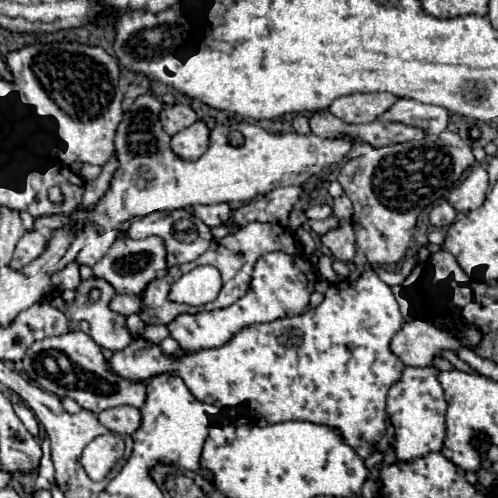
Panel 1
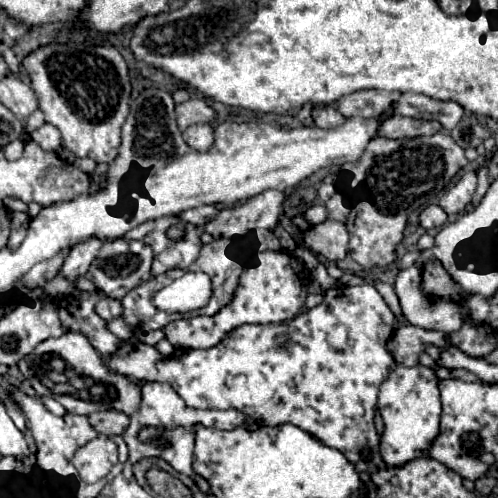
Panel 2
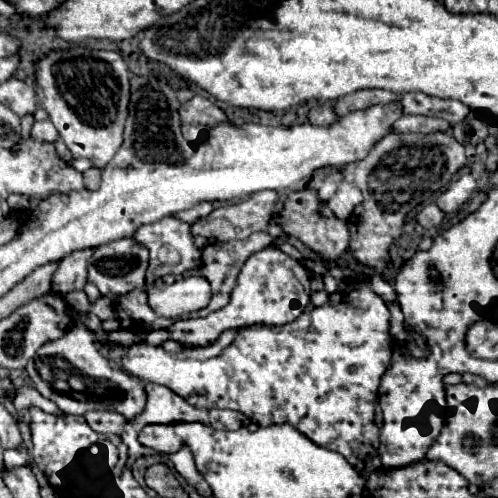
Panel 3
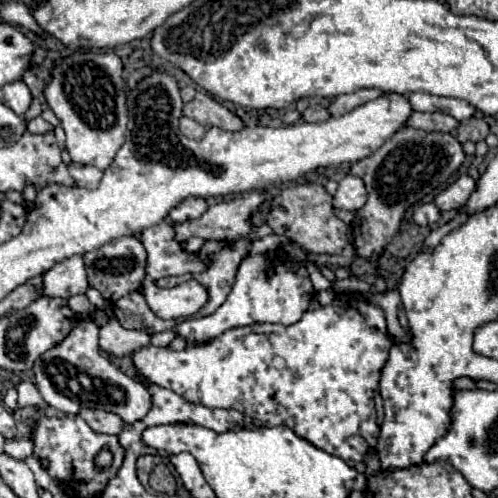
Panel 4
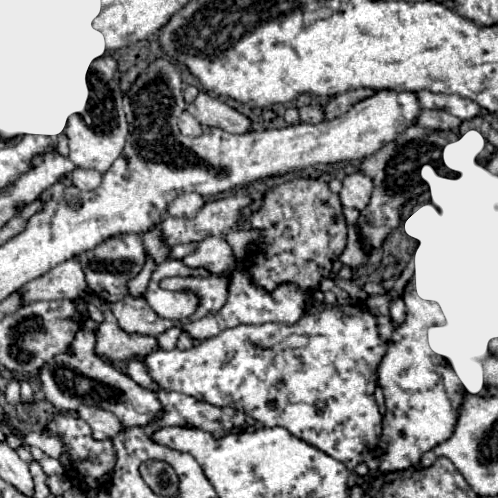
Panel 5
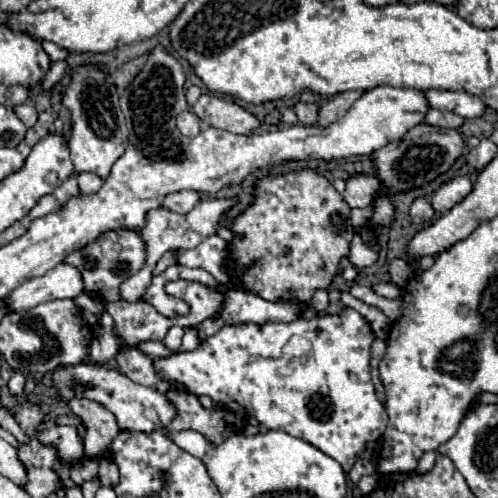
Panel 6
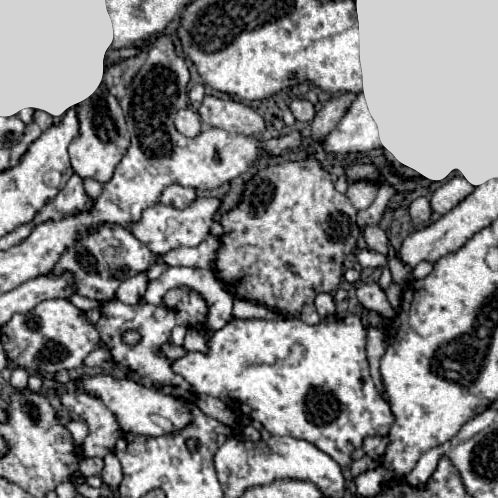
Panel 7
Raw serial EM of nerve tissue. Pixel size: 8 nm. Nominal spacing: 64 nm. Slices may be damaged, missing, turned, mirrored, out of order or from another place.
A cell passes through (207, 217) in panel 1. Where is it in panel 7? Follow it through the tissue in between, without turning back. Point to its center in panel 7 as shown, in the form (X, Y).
(178, 196)

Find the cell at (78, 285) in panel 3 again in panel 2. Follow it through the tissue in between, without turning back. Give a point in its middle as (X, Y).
(77, 264)

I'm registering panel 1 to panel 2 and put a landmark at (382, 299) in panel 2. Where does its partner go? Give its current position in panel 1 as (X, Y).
(391, 296)

